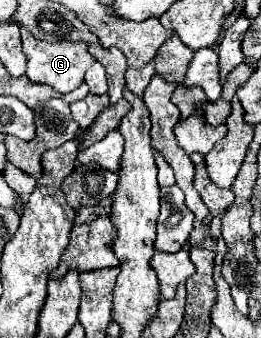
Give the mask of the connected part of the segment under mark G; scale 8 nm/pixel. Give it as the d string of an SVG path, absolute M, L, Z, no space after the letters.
M25 28L21 30L21 38L23 38L23 52L29 56L27 78L31 82L37 82L37 84L49 84L51 88L55 88L61 94L67 94L67 92L75 90L79 84L83 84L85 70L95 62L95 58L87 52L85 42L55 42L55 44L49 44L49 42L35 40Z

